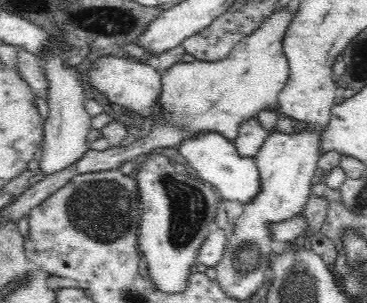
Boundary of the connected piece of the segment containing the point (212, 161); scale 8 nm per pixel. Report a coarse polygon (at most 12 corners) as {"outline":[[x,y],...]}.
{"outline":[[210,131],[179,155],[226,201],[258,193],[253,158]]}

